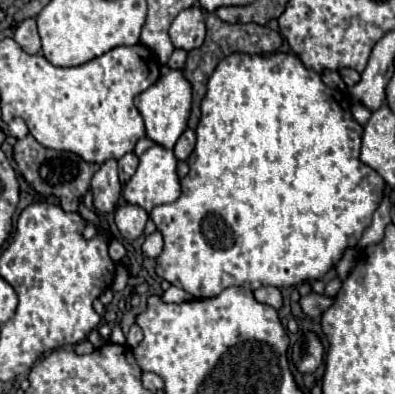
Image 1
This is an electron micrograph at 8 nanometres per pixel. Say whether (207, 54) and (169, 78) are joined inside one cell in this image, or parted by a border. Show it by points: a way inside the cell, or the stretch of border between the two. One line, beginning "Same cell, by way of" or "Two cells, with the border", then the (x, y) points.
Two cells, with the border (182, 70), (182, 73), (186, 76), (186, 79), (188, 79), (190, 85), (192, 86), (192, 104), (187, 128)

